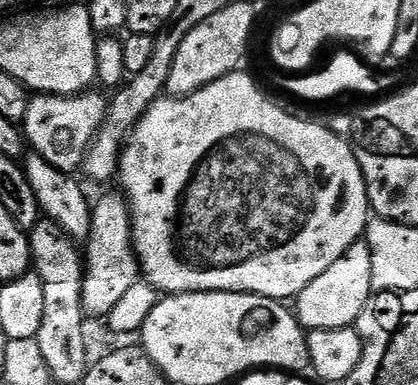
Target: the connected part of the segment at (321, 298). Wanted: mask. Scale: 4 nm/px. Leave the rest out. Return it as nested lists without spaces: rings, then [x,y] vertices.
[[[357,242],[334,262],[334,266],[330,266],[330,270],[326,270],[326,274],[318,274],[318,278],[295,297],[294,315],[305,330],[351,328],[373,294],[370,246],[366,242]]]

